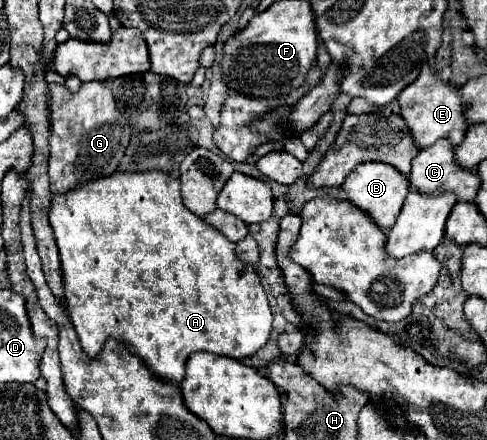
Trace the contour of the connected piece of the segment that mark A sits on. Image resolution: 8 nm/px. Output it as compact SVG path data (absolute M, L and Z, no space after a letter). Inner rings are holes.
M117 171L109 177L95 179L91 183L79 185L71 189L69 193L61 193L53 197L51 209L49 209L49 223L55 231L57 247L59 247L59 259L61 259L61 275L63 275L63 289L65 289L65 305L71 315L73 327L81 339L83 349L87 355L95 357L103 343L109 337L115 337L121 343L133 345L133 353L145 361L145 365L161 379L171 381L171 383L181 383L185 375L185 361L193 351L209 351L215 355L225 355L233 359L241 357L251 357L255 355L269 339L271 333L271 309L267 303L267 295L263 291L263 285L259 281L257 271L253 265L247 265L235 255L235 243L227 241L215 227L207 225L201 217L193 215L181 201L181 183L173 179L169 173L163 171Z

